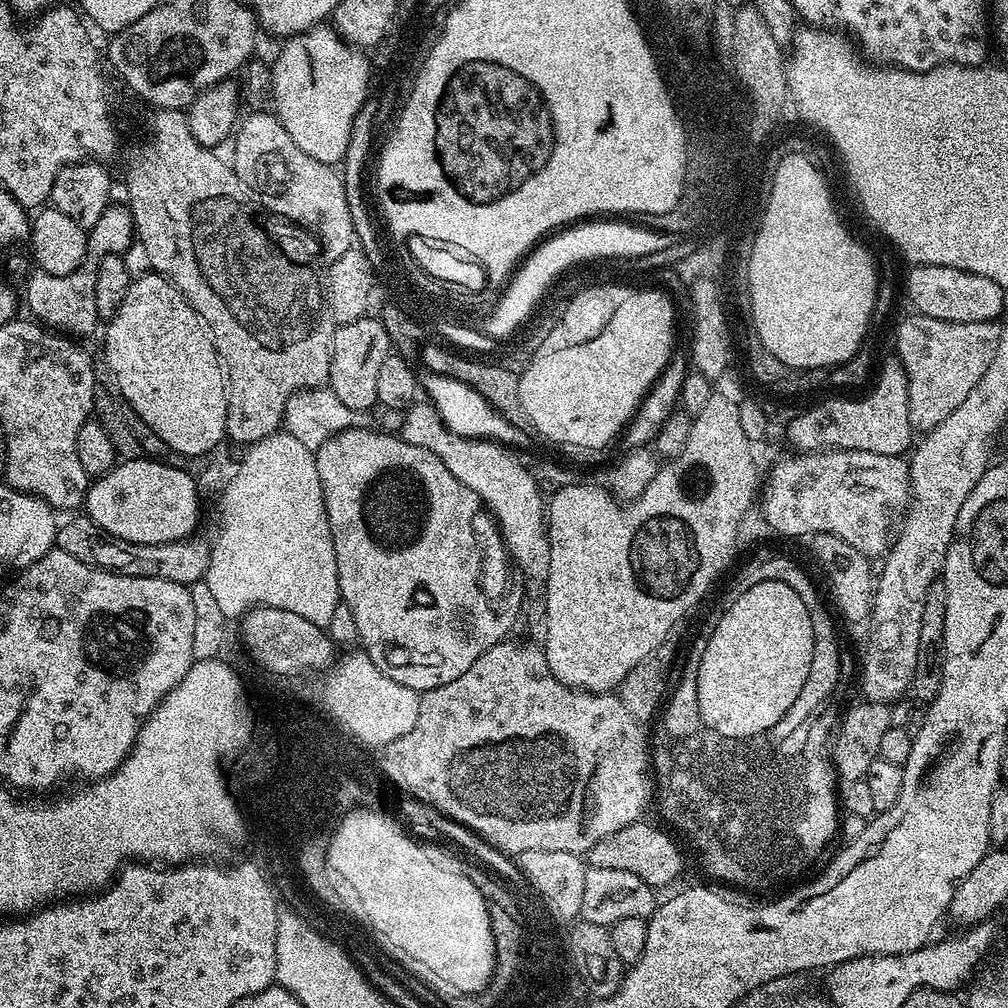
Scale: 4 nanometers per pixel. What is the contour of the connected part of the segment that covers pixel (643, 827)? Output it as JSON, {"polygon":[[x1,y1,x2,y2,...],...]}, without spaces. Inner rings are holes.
{"polygon":[[637,822,602,838,602,842,594,845,586,853,586,860,591,867,606,870,630,870,630,874,638,874,642,882,646,882,654,890,661,890,672,884,680,876,684,868,684,856,680,848,663,832,663,827,655,828,652,824]]}

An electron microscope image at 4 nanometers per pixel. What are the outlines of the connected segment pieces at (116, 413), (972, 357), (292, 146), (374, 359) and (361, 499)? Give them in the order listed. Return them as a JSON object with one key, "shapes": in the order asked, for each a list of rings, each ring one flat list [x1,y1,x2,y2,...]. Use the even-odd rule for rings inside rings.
{"shapes":[[[107,366,96,368,96,379,92,399,94,419,106,430,106,434,110,434,117,453,124,460,159,460,162,464,169,464,178,470,193,474,207,470,210,462,208,456,184,456,180,452,175,452,173,448,166,446,166,442,162,442,162,438,158,438,158,434,154,434,154,430,150,430,150,426,146,426,146,422,142,422,139,414,132,409,131,402,120,393,120,388,116,385,112,372]],[[911,315,901,322,896,332,895,355,906,370,910,422,917,433,923,434,946,422,946,418,966,402,970,390,978,386,978,378,982,378,990,362,994,362,994,350,998,350,1000,341,1000,324,990,320,950,322]],[[271,111,246,116,239,121,231,141,230,163,238,178,242,178,253,197,261,205,264,203,263,207,269,213,315,233,322,245,323,255,328,256,329,261,342,258,346,250,353,248,356,240,343,175,333,165,318,162,318,158,310,158,310,154,298,150,294,138,286,134,286,126,282,126]],[[369,314,361,320,341,324,332,336,332,353,330,354,330,374,327,387,338,394,338,399,347,408,358,414,364,414,367,408,378,404,378,370,390,354,388,335,384,329,383,319]],[[375,427,347,428,346,431,334,434,326,442,322,442,322,446,315,449,314,455,318,476,322,478,326,512,330,518,330,528,334,538,334,558,338,562,340,598,342,603,350,606,354,622,358,622,359,643,363,651,367,652,374,666,382,670,382,674,386,674,402,686,414,689,418,694,446,686,446,682,454,682,454,678,466,674,466,670,474,666,474,662,483,652,490,650,490,646,500,643,511,633,508,631,515,626,516,611,524,600,525,577,514,567,504,537,501,536,492,513,484,507,478,494,474,494,474,490,462,486,462,482,458,482,458,478,454,478,454,474,446,470,438,454,422,446,410,446,410,442,406,442,399,434,377,430]]]}

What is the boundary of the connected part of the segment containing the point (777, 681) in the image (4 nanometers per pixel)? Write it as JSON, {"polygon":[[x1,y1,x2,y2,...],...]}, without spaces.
{"polygon":[[767,580,758,582,758,586,750,586,744,594,739,595,737,600,732,601,729,609,724,610,722,620,718,626,714,626,714,634,706,642,706,650,702,654,702,662,698,666,698,699,700,708,704,708,704,720,707,724,712,724,712,728,720,728,720,732,728,732,728,736,744,736,744,732,758,734,767,733,772,726,784,715,790,706,794,704,794,698,802,694,802,686,806,686,806,674,810,674,810,662,814,659,814,622,810,622,810,614,806,610,806,602,794,594,794,590,786,582,781,580]]}

